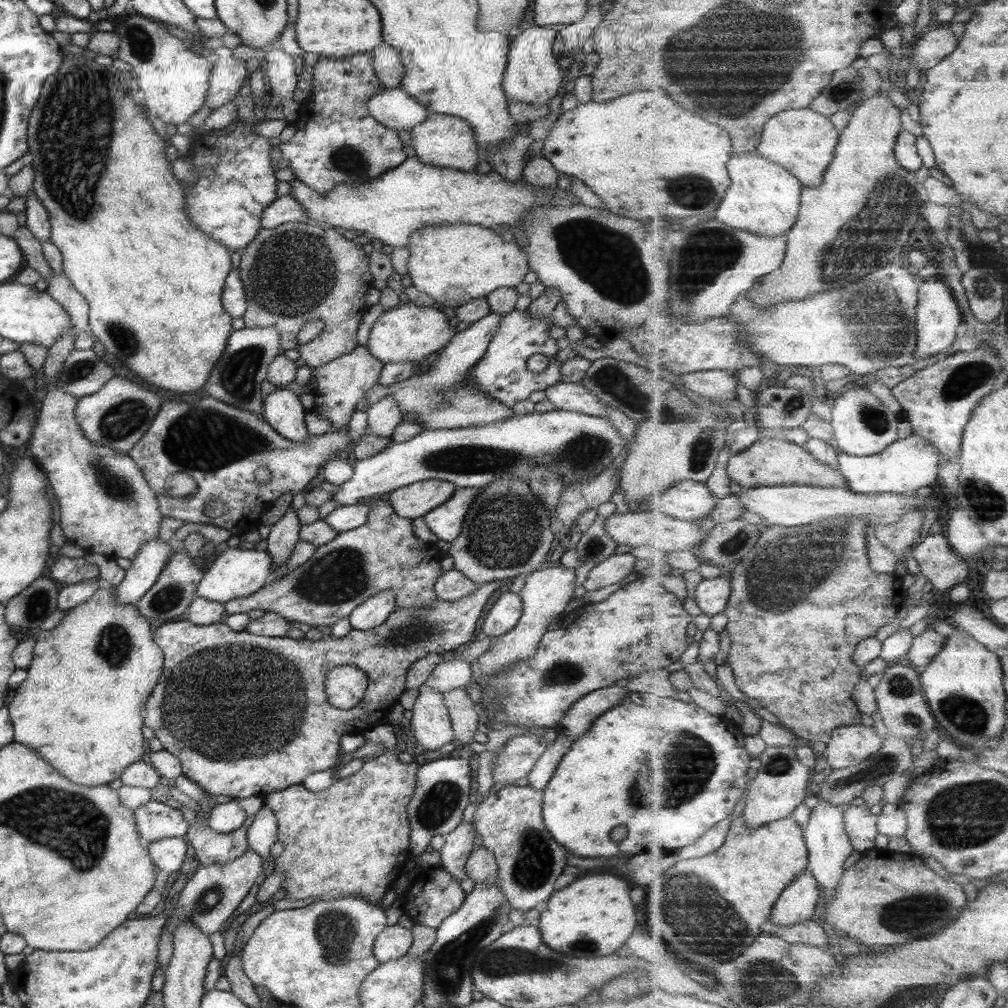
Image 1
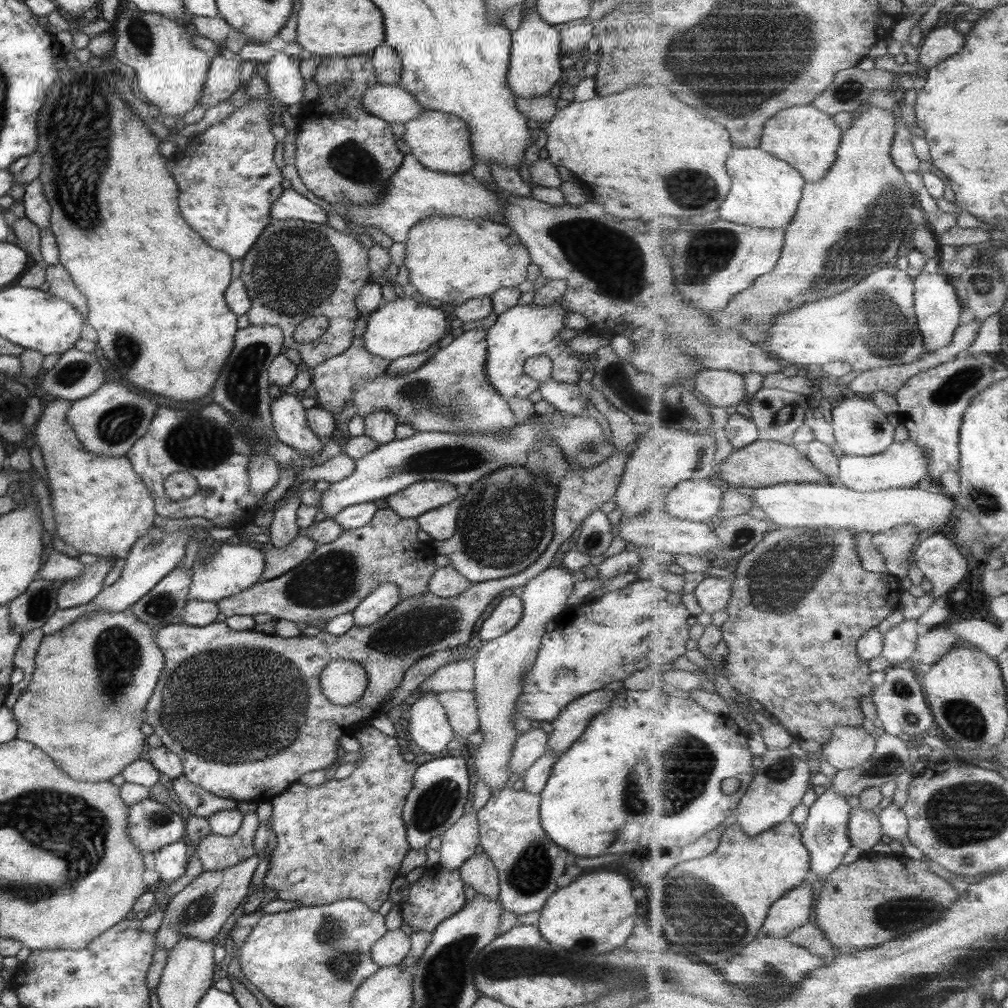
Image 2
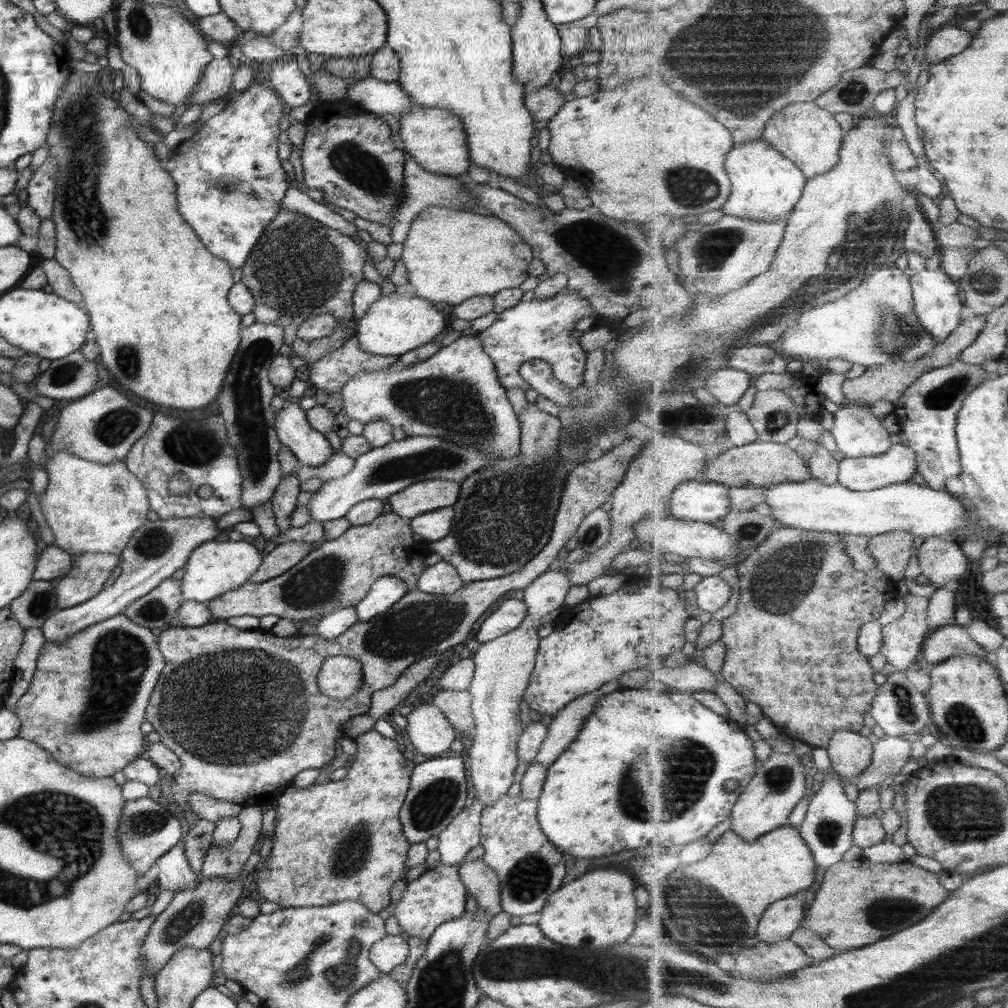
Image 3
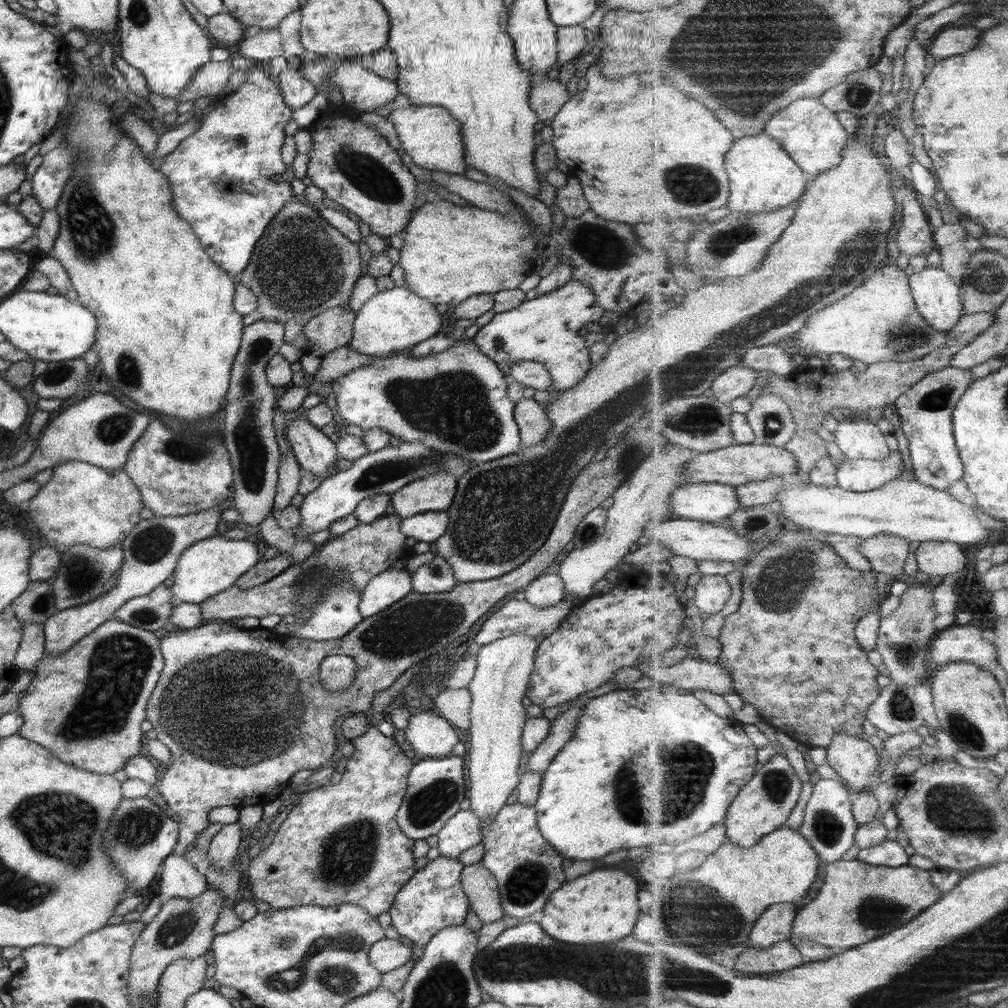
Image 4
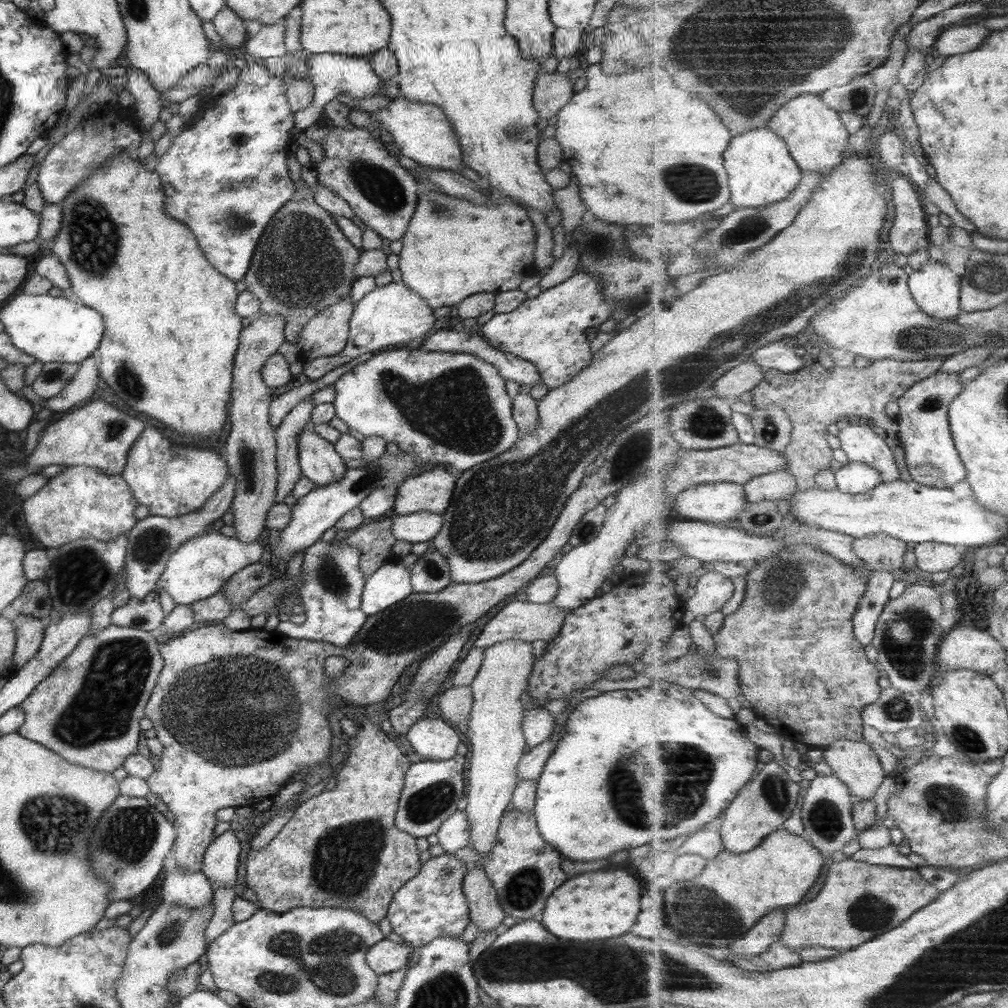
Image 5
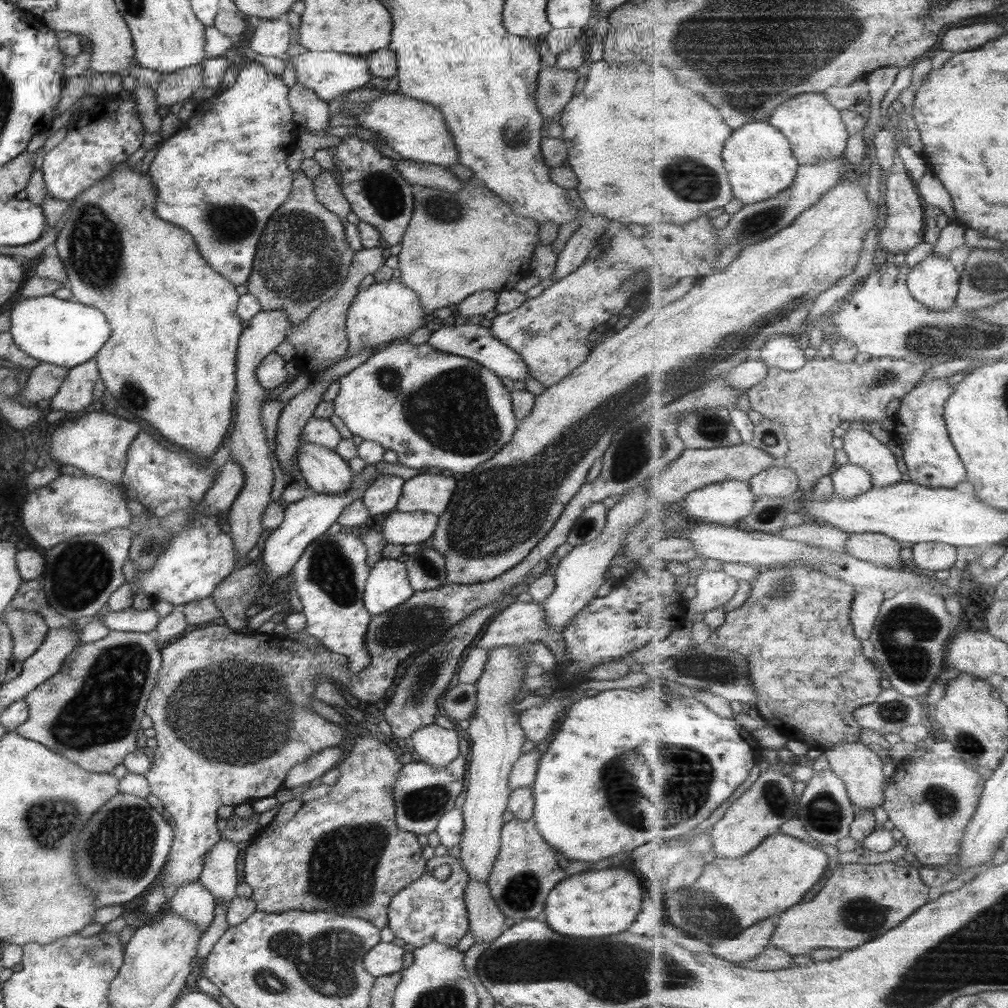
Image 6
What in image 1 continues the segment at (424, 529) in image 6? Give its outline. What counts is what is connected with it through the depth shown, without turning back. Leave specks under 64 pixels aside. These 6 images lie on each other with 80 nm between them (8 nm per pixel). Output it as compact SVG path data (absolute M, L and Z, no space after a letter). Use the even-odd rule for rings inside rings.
M456 488L449 500L424 514L422 518L429 530L437 536L438 544L443 546L457 538L475 494L477 490L473 488Z

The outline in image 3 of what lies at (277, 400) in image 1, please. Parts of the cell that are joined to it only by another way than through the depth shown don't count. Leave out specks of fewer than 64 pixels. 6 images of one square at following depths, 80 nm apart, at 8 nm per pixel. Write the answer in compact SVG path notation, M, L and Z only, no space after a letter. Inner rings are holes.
M285 400L274 415L274 429L278 441L291 450L299 465L316 467L333 454L329 441L309 426L306 411L297 402Z

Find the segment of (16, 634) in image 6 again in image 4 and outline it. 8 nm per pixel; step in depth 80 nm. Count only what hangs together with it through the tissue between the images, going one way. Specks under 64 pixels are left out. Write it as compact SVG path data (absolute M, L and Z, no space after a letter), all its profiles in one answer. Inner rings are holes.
M23 623L21 629L21 641L12 663L17 670L32 672L37 662L43 657L43 626L42 624Z

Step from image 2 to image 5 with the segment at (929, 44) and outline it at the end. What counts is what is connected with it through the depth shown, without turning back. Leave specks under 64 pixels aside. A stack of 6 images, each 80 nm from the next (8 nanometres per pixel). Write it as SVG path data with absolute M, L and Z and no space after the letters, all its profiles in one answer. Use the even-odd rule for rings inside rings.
M964 25L946 28L934 44L936 54L946 57L977 50L993 32L983 25Z

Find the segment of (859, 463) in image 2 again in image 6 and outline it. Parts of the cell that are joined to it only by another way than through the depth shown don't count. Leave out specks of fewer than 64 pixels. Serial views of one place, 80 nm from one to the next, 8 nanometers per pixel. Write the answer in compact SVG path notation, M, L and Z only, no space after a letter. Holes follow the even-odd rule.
M847 462L832 474L835 493L851 500L869 492L874 486L870 472L858 464Z

